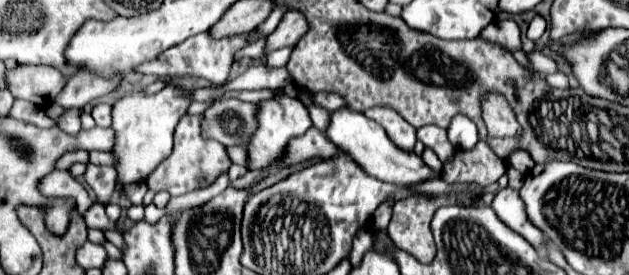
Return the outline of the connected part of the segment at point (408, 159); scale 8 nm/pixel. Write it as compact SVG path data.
M348 107L336 109L330 113L330 123L326 127L326 137L346 155L350 155L350 159L354 159L368 175L386 181L386 183L394 183L398 187L406 187L418 181L424 181L430 177L430 169L422 163L422 159L414 153L402 151L398 149L388 137L386 131L374 123L374 119L368 119L364 113L352 111Z

